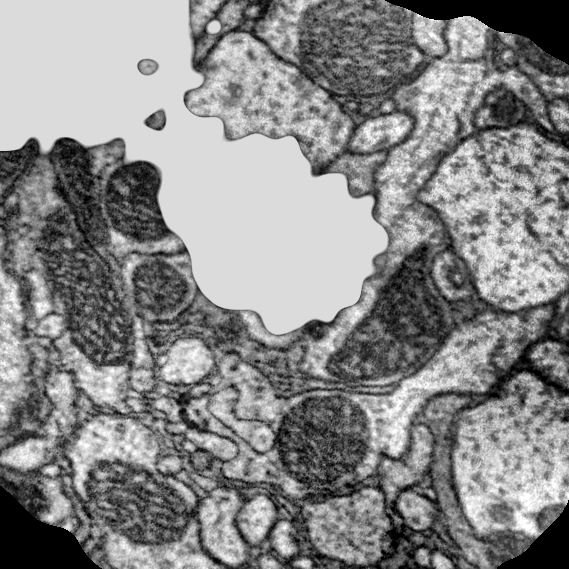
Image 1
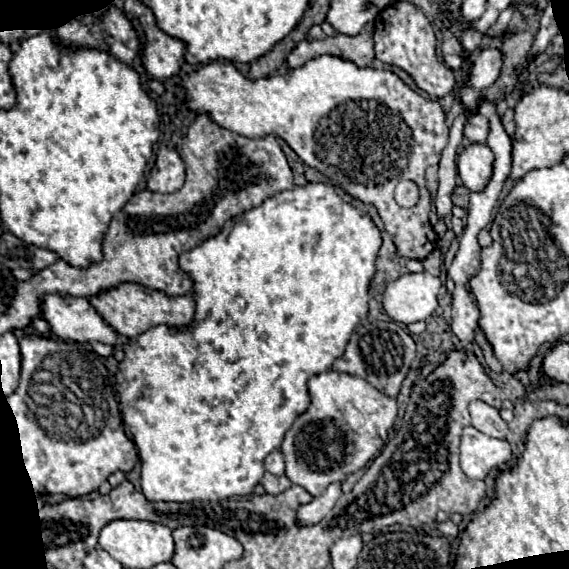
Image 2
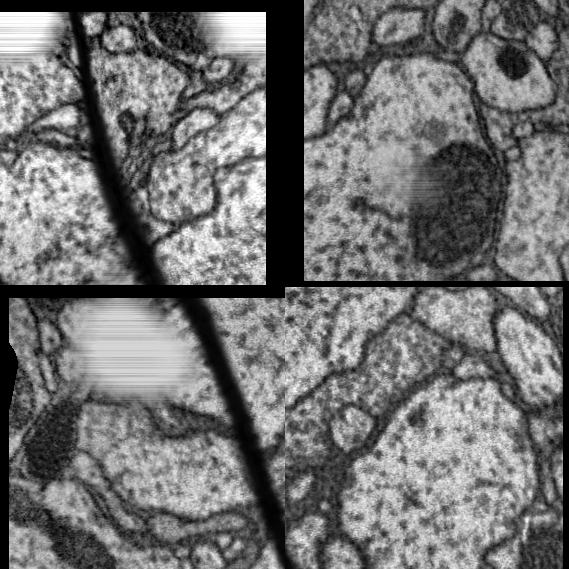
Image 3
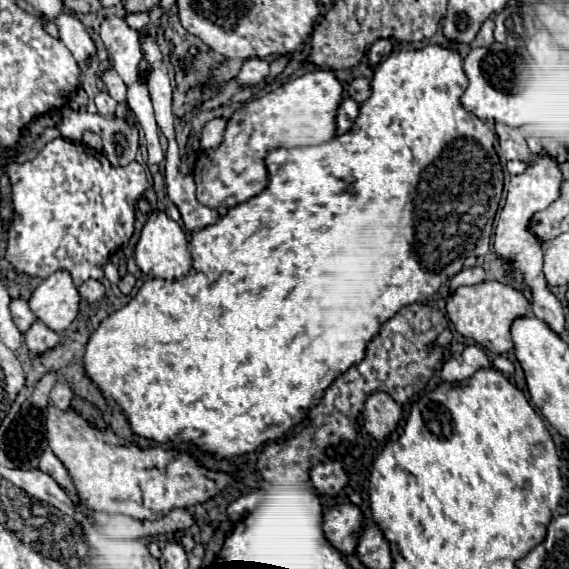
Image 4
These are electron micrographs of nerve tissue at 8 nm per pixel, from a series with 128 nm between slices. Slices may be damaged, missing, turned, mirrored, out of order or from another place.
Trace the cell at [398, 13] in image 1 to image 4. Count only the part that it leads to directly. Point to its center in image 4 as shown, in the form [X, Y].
[538, 189]

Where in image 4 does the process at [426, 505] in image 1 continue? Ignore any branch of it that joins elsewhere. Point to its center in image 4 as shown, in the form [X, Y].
[173, 562]

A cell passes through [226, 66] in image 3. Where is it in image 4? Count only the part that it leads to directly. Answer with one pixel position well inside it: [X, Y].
[255, 72]

